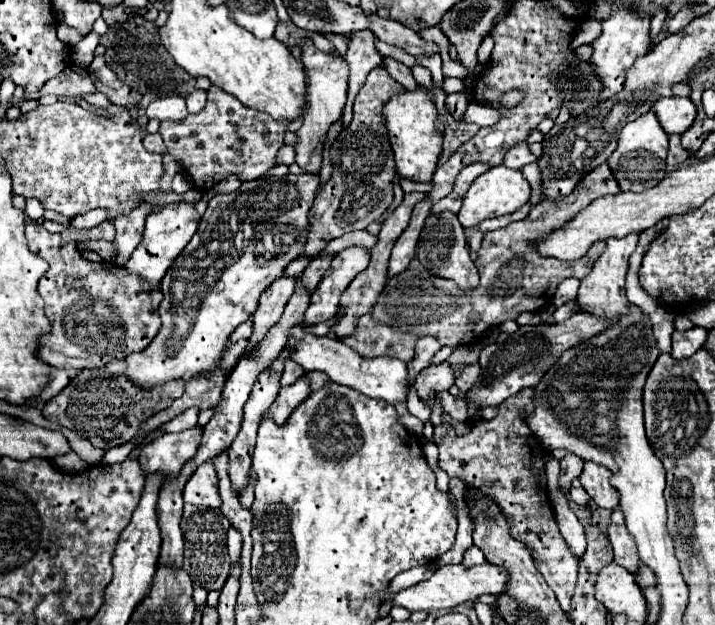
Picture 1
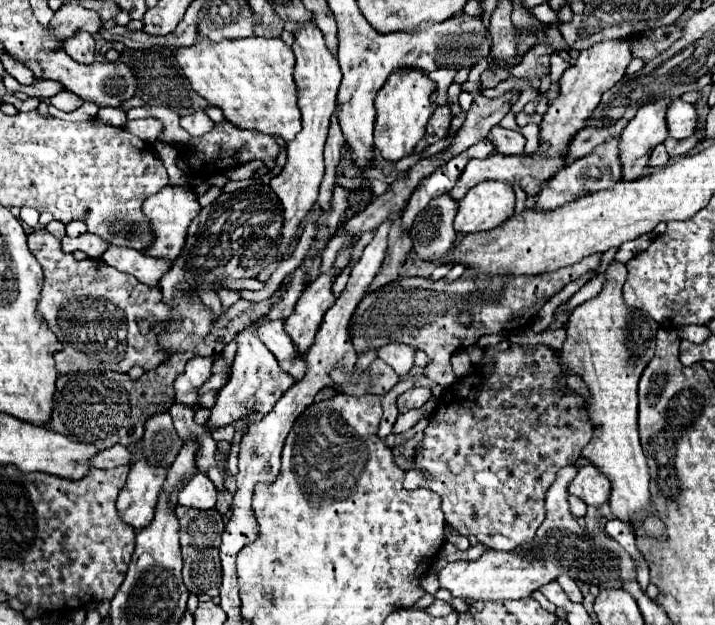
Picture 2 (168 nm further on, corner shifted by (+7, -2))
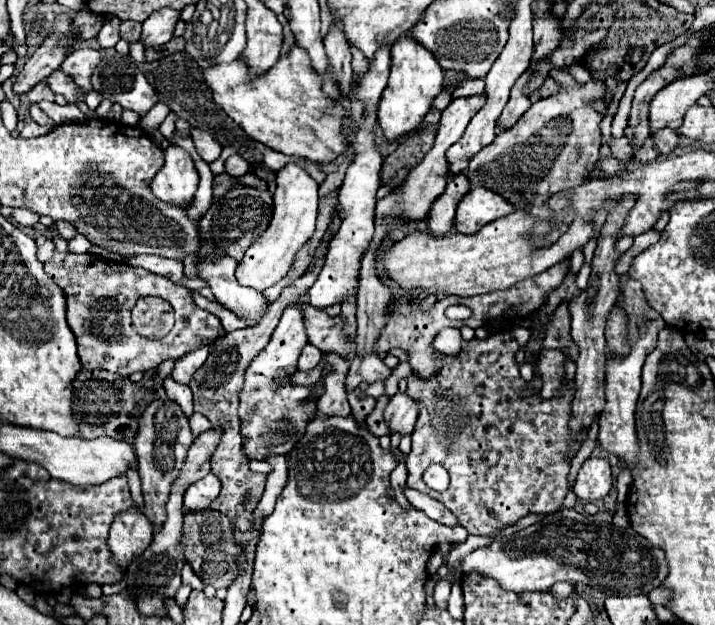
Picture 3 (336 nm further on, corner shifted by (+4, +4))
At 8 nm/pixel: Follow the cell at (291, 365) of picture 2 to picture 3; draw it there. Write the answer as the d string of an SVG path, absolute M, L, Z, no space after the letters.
M305 345L303 353L301 353L301 357L299 357L299 371L309 371L309 369L317 367L319 361L321 361L321 355L323 355L323 353L321 353L317 347Z

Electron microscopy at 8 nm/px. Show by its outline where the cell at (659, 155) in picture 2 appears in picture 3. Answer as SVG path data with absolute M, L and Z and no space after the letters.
M647 137L647 139L645 139L645 143L635 151L635 159L643 161L643 163L653 161L653 159L657 159L657 157L659 157L659 153L657 153L657 149L655 149L655 145L653 145L653 139L651 139L651 137Z

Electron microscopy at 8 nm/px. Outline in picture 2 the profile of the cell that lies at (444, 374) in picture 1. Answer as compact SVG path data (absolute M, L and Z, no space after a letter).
M414 387L414 389L408 389L406 393L402 393L398 397L396 407L398 407L400 413L404 413L404 411L410 411L410 409L422 407L430 397L432 397L430 389L426 389L426 387Z

